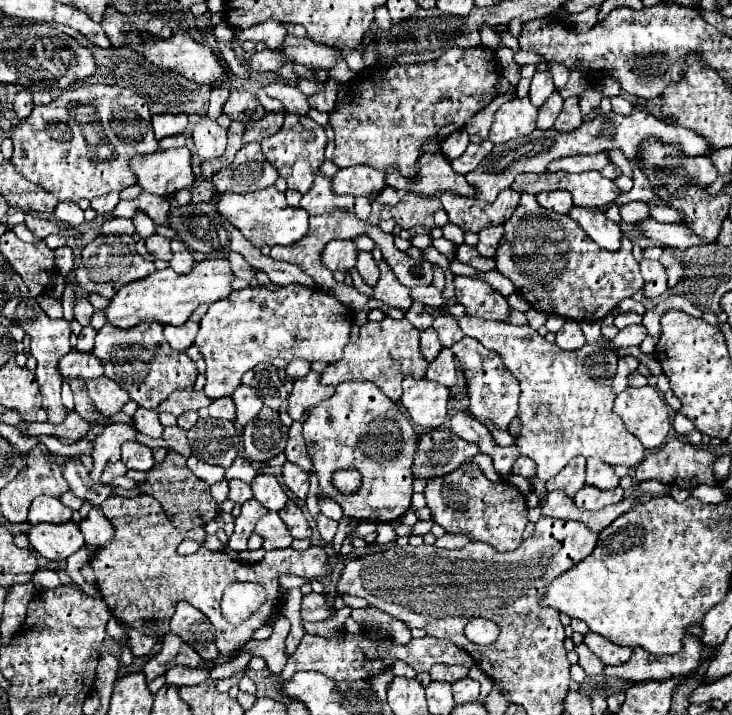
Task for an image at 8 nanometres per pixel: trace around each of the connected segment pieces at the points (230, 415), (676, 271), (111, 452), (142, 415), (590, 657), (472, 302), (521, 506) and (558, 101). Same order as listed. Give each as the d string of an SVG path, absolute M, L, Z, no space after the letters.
M231 397L215 399L215 401L209 405L209 415L215 417L215 419L227 419L227 421L233 421L233 419L235 419L233 399L231 399Z
M667 247L667 249L663 249L663 255L659 257L659 263L665 267L665 271L667 271L667 283L669 283L669 287L675 287L677 285L677 281L681 279L681 273L683 273L683 267L681 267L681 263L673 257L673 251Z
M113 423L105 427L93 441L93 469L91 477L99 479L107 463L115 463L121 457L121 443L135 439L135 429L125 423Z
M139 407L133 415L133 423L135 423L137 431L141 431L147 437L159 439L163 435L163 425L159 423L157 411L145 411L143 407Z
M583 643L577 645L575 651L577 651L577 655L579 655L579 665L585 669L587 675L595 675L595 673L601 671L601 667L599 667L599 669L595 667L595 655L593 655L593 653L583 645Z
M457 275L453 277L455 285L455 299L459 305L465 307L467 315L475 315L481 319L491 321L507 321L511 307L507 299L497 293L489 283L473 277Z
M467 463L465 471L457 469L445 477L429 479L425 487L425 505L429 507L433 521L447 533L469 535L497 551L513 551L521 543L527 525L527 505L523 495L513 485L491 483L473 463Z
M555 91L539 109L539 117L537 117L537 129L545 131L545 129L551 129L559 111L563 109L563 97Z

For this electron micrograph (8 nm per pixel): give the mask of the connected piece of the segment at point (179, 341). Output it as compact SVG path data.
M189 317L185 325L181 327L165 327L165 339L175 351L185 351L193 345L199 331L199 319Z

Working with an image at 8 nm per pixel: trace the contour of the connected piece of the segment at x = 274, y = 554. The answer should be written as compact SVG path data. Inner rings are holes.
M111 495L105 503L101 503L101 509L111 521L115 537L107 545L99 547L93 559L89 559L89 567L95 571L97 587L103 595L103 601L109 605L113 617L119 623L155 637L157 641L163 641L163 637L169 633L173 605L177 605L179 601L189 601L211 619L217 631L217 647L221 655L235 657L237 651L253 639L253 633L275 615L279 607L279 573L293 573L305 579L323 579L329 575L329 559L323 547L309 547L307 551L295 551L291 547L275 549L265 553L265 559L255 565L235 561L223 551L207 551L205 547L201 547L193 555L183 557L177 553L179 543L183 539L195 539L203 543L203 527L189 531L175 529L159 501L151 495L139 495L131 499ZM237 581L263 585L267 591L267 599L263 607L259 607L247 621L233 625L221 617L219 601L223 589Z

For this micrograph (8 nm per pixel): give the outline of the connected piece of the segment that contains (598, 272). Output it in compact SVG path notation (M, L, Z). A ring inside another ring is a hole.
M523 193L513 217L505 221L501 247L497 249L497 271L511 279L517 293L537 311L561 315L573 321L601 321L621 299L643 287L639 263L631 253L631 239L621 241L621 251L609 253L595 245L577 221L541 207L535 195Z

